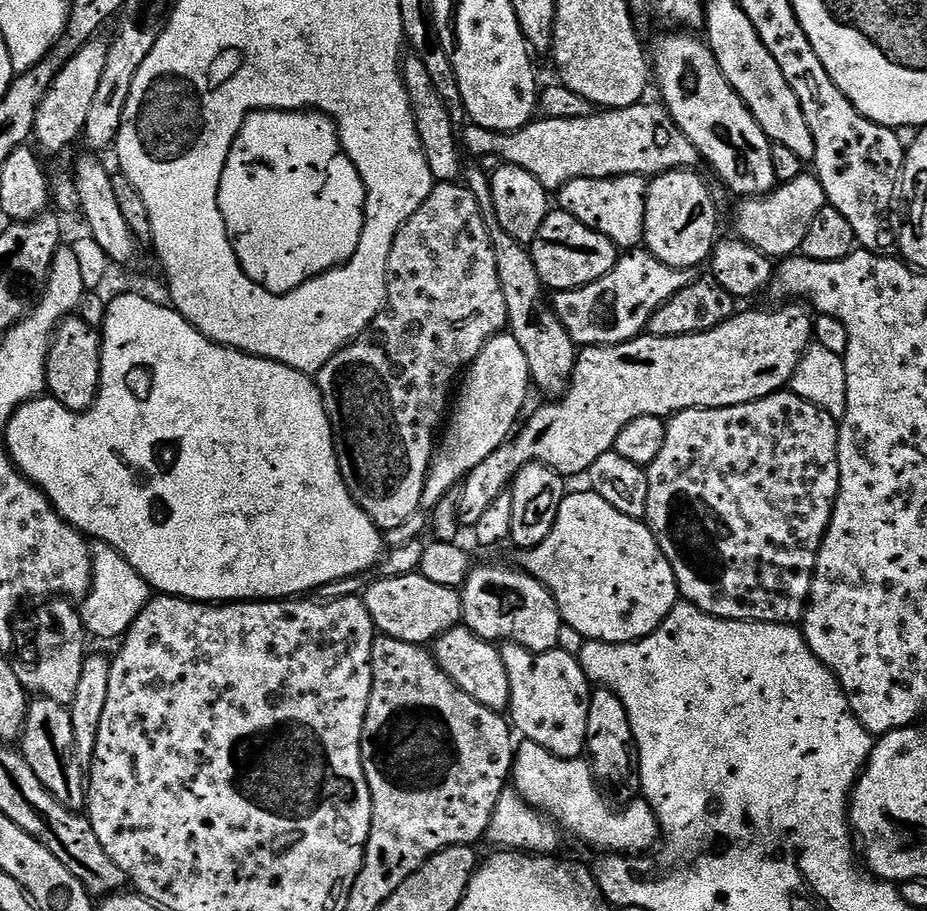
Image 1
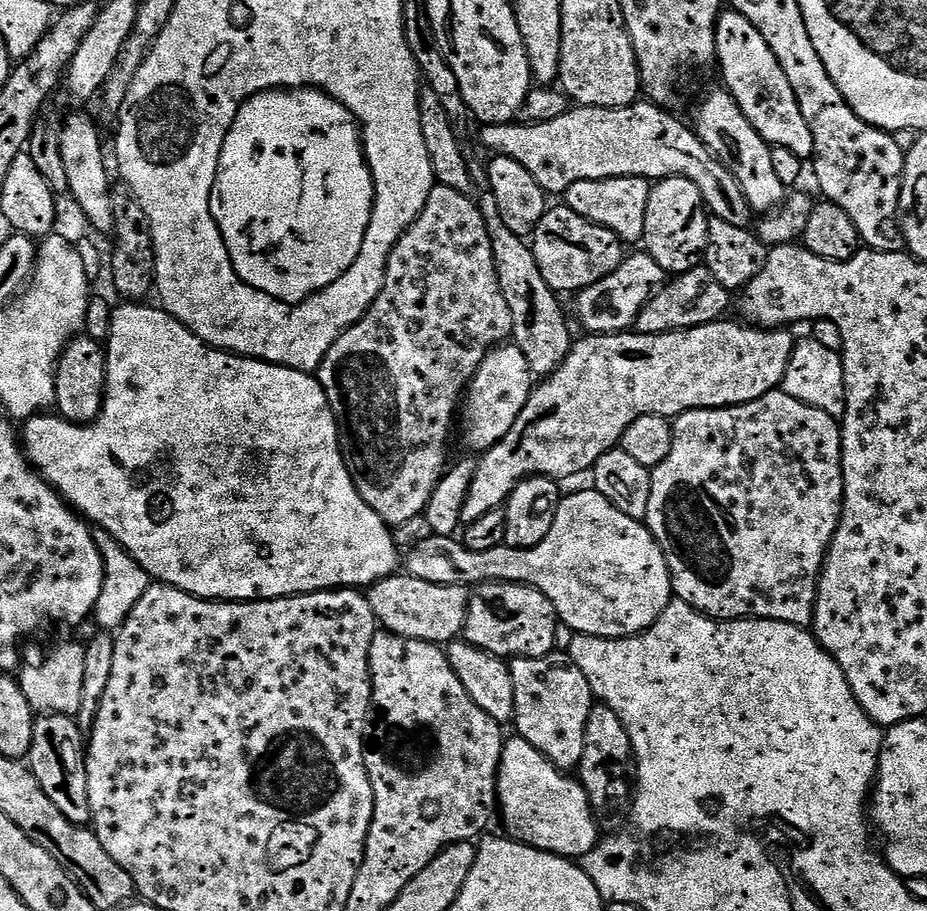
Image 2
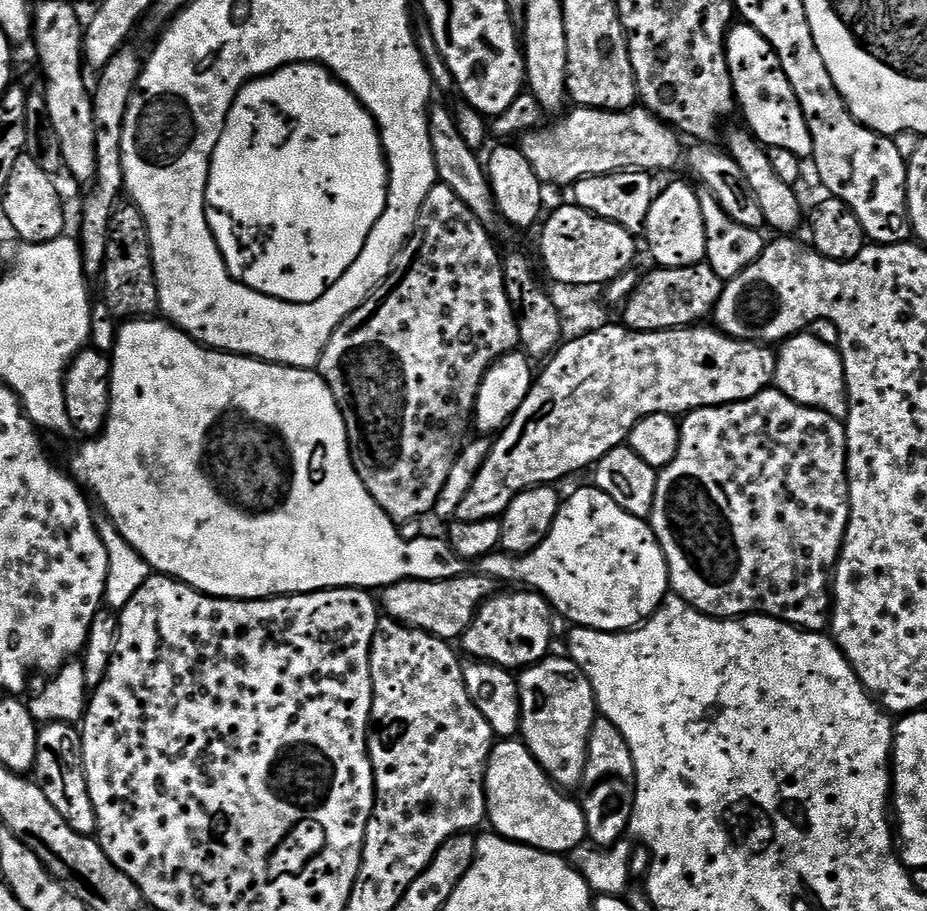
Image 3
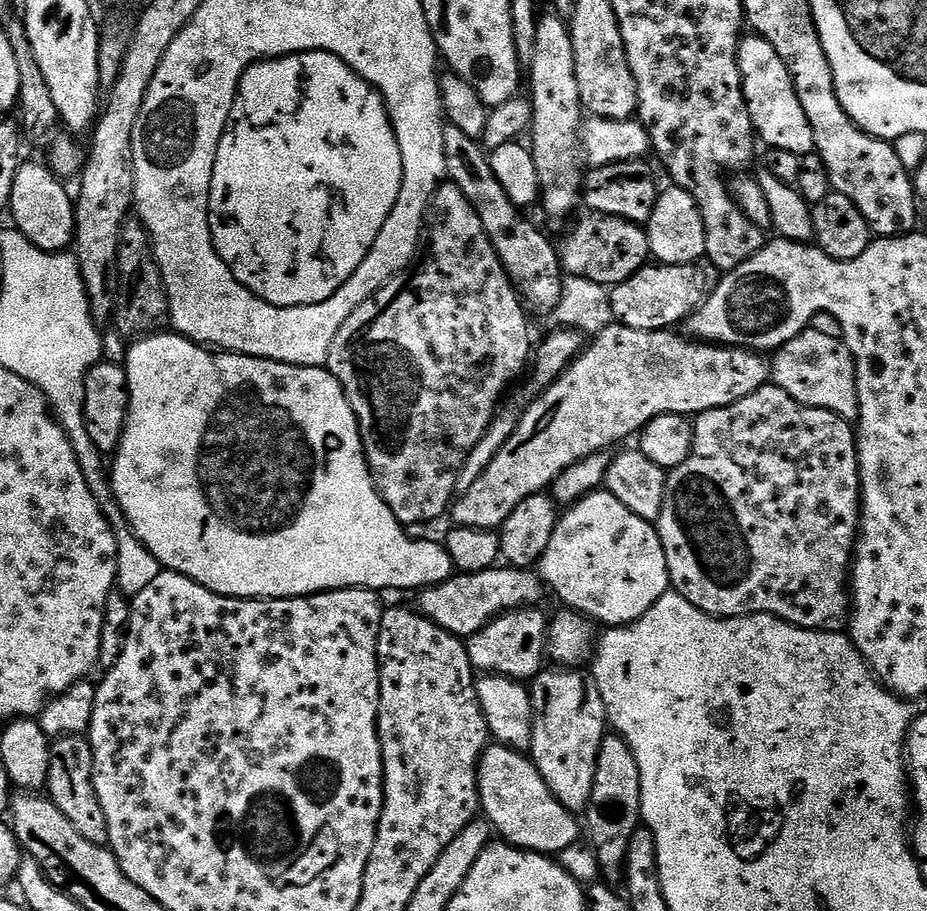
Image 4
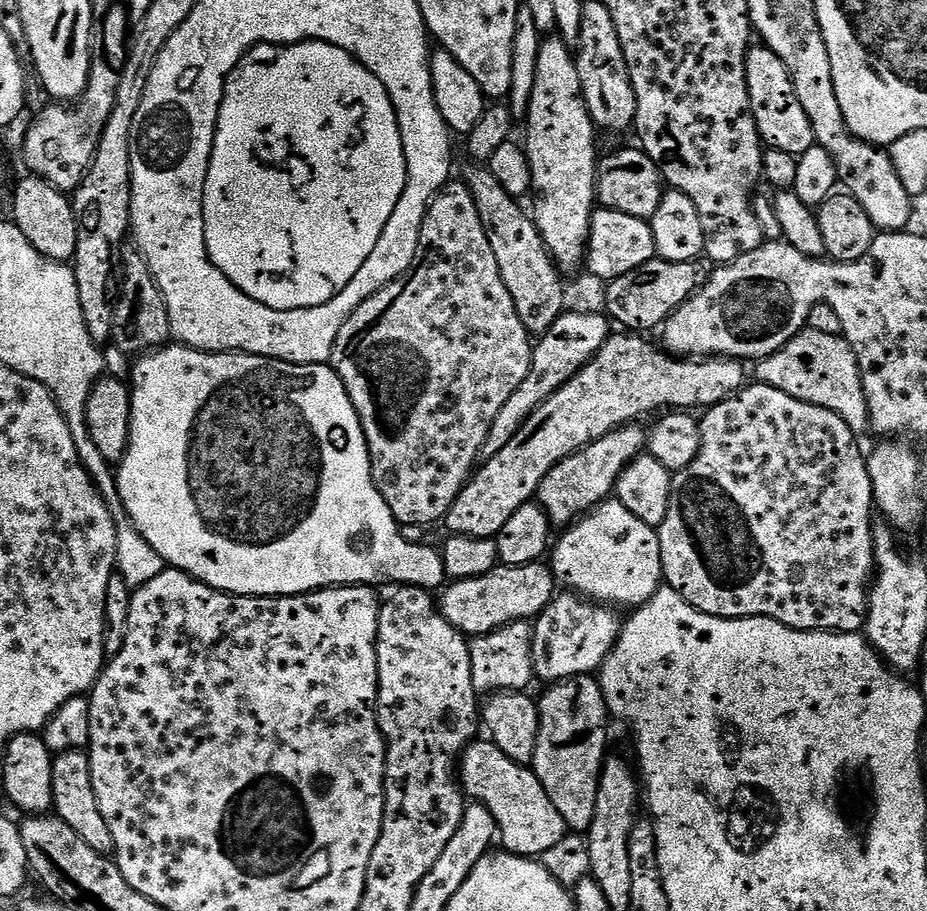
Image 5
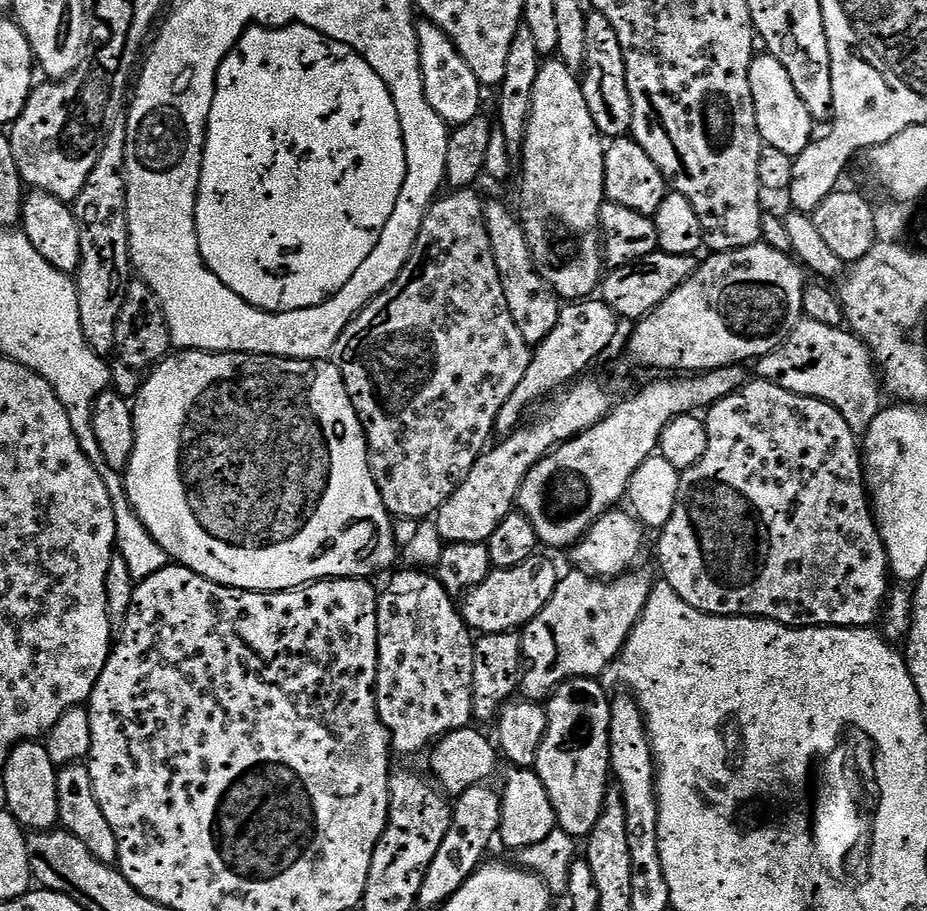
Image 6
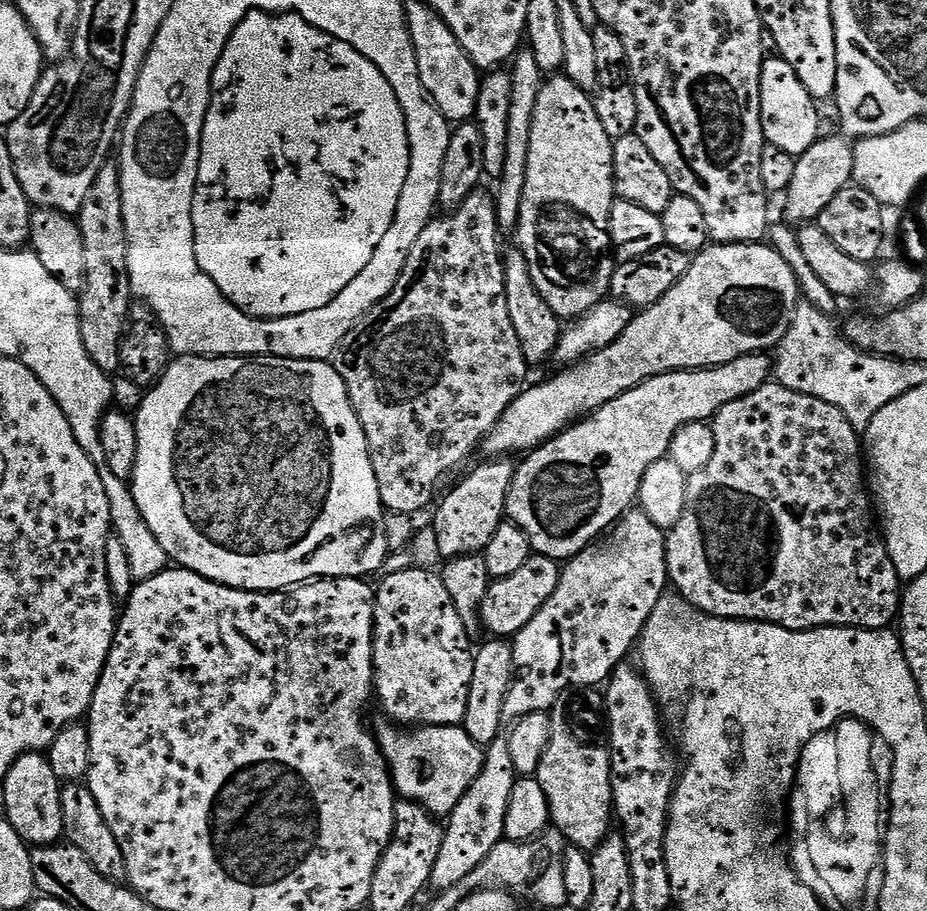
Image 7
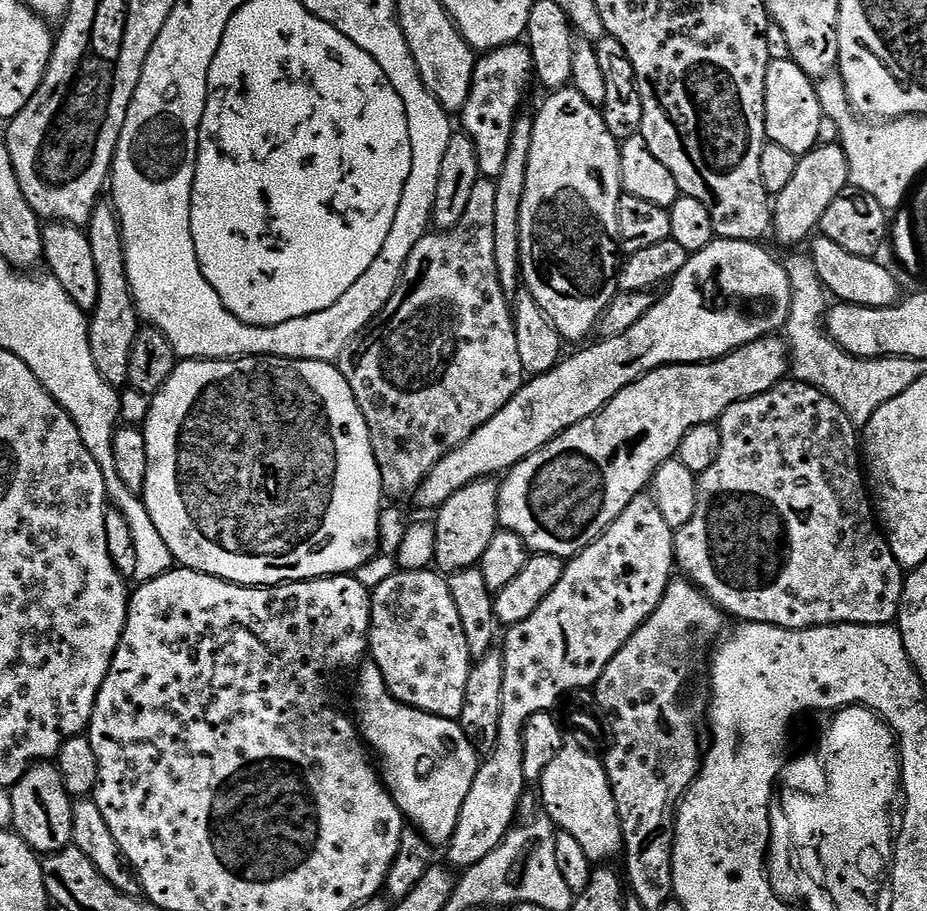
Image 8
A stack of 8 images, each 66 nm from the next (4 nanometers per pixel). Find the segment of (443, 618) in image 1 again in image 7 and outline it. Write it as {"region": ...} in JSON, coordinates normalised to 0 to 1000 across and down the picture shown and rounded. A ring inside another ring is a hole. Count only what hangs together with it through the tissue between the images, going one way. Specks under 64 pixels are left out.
{"region":[[[575,608],[558,628],[540,637],[532,637],[531,642],[524,648],[524,656],[520,661],[518,683],[523,690],[526,689],[532,699],[551,700],[560,696],[563,687],[589,665],[593,652],[602,648],[605,620],[591,610]]]}

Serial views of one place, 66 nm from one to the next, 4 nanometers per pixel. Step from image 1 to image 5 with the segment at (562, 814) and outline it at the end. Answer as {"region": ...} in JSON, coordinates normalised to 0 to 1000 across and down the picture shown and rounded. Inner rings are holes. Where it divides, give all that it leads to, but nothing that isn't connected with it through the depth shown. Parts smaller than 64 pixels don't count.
{"region":[[[510,811],[494,835],[494,856],[502,875],[529,889],[535,899],[538,925],[544,925],[540,928],[547,934],[557,940],[586,941],[593,929],[602,929],[611,917],[606,894],[598,889],[598,880],[593,880],[585,858],[580,858],[573,842],[546,832],[530,811],[518,811]]]}

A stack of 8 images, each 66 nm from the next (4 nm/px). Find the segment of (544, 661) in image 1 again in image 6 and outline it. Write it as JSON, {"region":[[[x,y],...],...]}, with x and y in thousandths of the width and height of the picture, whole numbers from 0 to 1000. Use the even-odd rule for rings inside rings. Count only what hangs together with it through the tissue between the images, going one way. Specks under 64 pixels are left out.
{"region":[[[625,742],[622,746],[601,753],[591,765],[591,796],[576,844],[585,863],[589,863],[603,912],[618,920],[633,920],[641,911],[658,867],[656,802],[660,769],[647,749],[643,744]]]}

